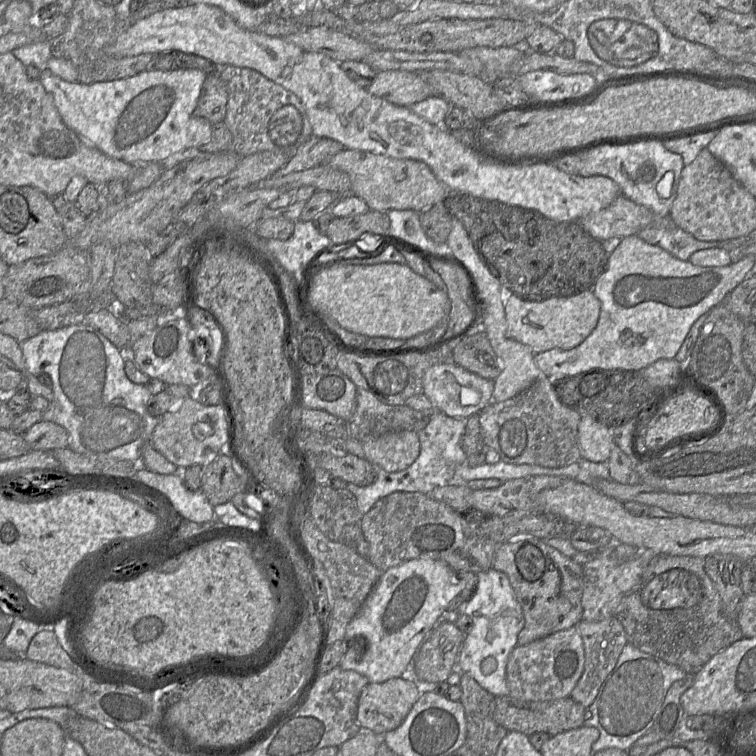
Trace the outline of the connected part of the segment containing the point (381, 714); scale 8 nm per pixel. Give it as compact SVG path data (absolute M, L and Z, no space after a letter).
M402 677L385 682L369 682L358 701L357 720L377 735L401 725L421 694L416 685Z

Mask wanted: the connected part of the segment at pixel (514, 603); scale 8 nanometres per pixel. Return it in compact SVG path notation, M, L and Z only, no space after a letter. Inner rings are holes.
M490 568L476 574L476 590L464 607L464 612L472 619L473 624L471 630L465 634L460 649L458 670L471 676L494 696L507 696L507 663L512 650L517 646L518 634L525 623L523 610L505 573ZM487 657L494 658L497 663L495 671L489 675L483 674L480 668Z

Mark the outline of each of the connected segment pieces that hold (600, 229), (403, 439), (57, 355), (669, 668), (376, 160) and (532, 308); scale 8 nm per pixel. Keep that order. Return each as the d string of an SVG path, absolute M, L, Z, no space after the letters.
M618 196L608 207L579 220L580 225L595 239L637 235L655 219L655 214L625 196Z
M395 431L362 440L365 459L377 469L387 472L409 467L419 456L420 442L417 432Z
M85 324L56 330L42 330L21 343L25 365L29 373L39 377L47 374L52 380L54 400L42 419L64 427L68 432L68 448L101 463L129 460L140 463L141 448L150 441L159 418L149 414L147 403L151 393L145 385L131 382L124 370L125 361L120 350L97 329Z
M628 642L595 700L585 708L584 725L599 731L599 738L592 746L592 754L608 748L629 750L652 729L670 686L685 676L686 673L679 667L644 653Z
M344 149L326 163L349 176L351 193L364 200L370 210L384 213L390 210L413 210L420 213L443 201L452 191L421 161L394 159L371 152Z
M593 291L572 297L554 297L543 302L527 301L507 293L504 308L507 336L537 354L551 349L570 350L581 344L597 326L601 303Z

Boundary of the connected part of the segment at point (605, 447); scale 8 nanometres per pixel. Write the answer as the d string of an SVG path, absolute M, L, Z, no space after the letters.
M581 416L578 425L578 442L583 459L607 462L614 445L612 429L591 416Z

